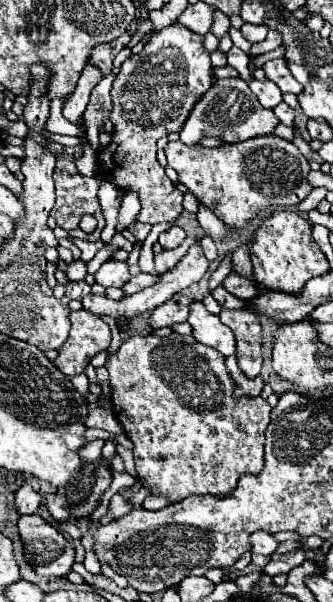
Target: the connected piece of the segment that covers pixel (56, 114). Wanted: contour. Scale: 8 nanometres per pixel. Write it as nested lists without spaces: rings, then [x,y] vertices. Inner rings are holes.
[[[54,99],[50,104],[50,117],[46,123],[48,131],[67,136],[80,136],[83,131],[75,124],[70,123],[63,115],[64,107],[62,99]]]

